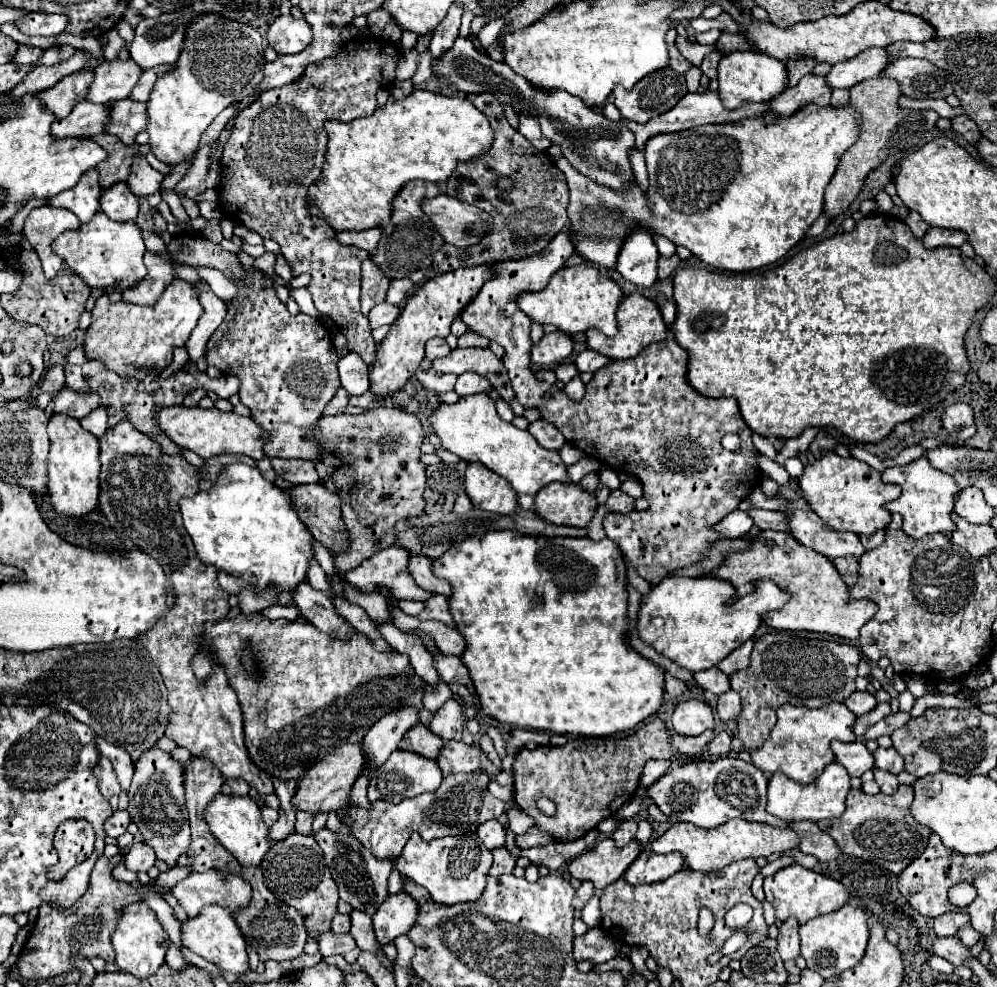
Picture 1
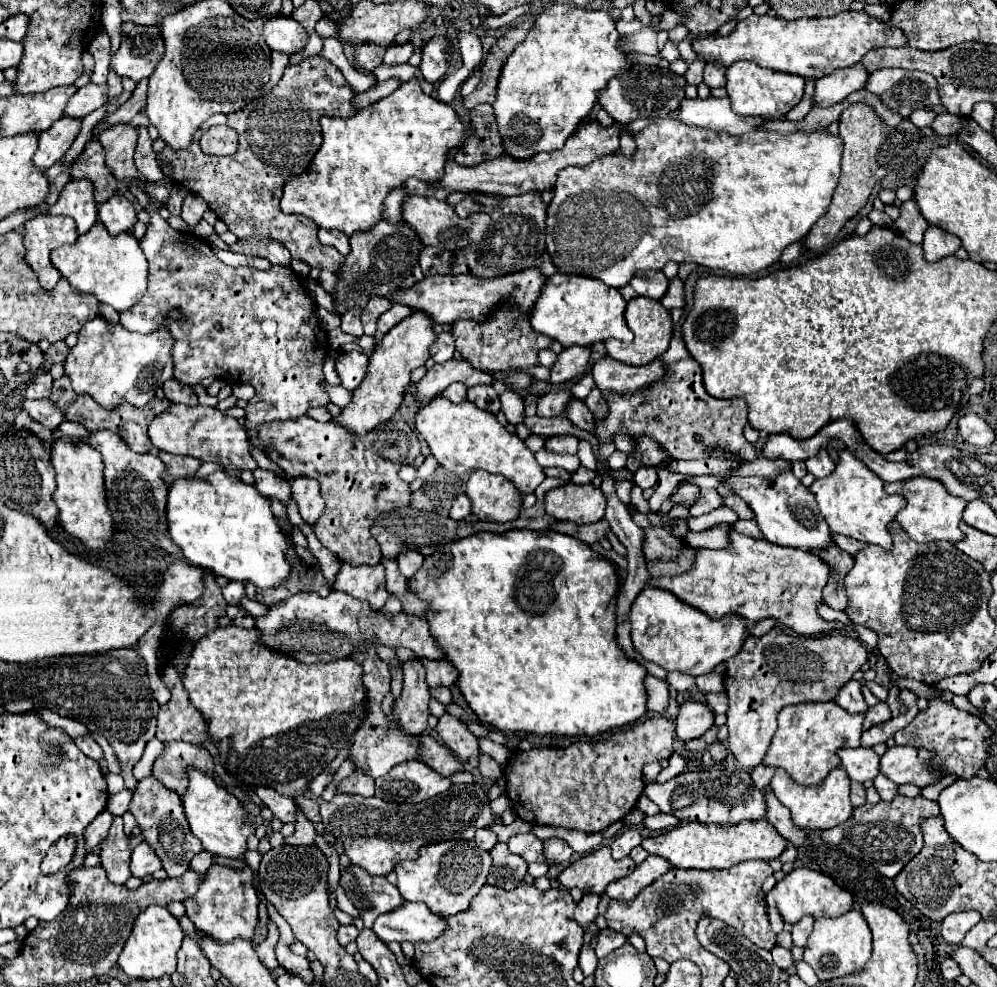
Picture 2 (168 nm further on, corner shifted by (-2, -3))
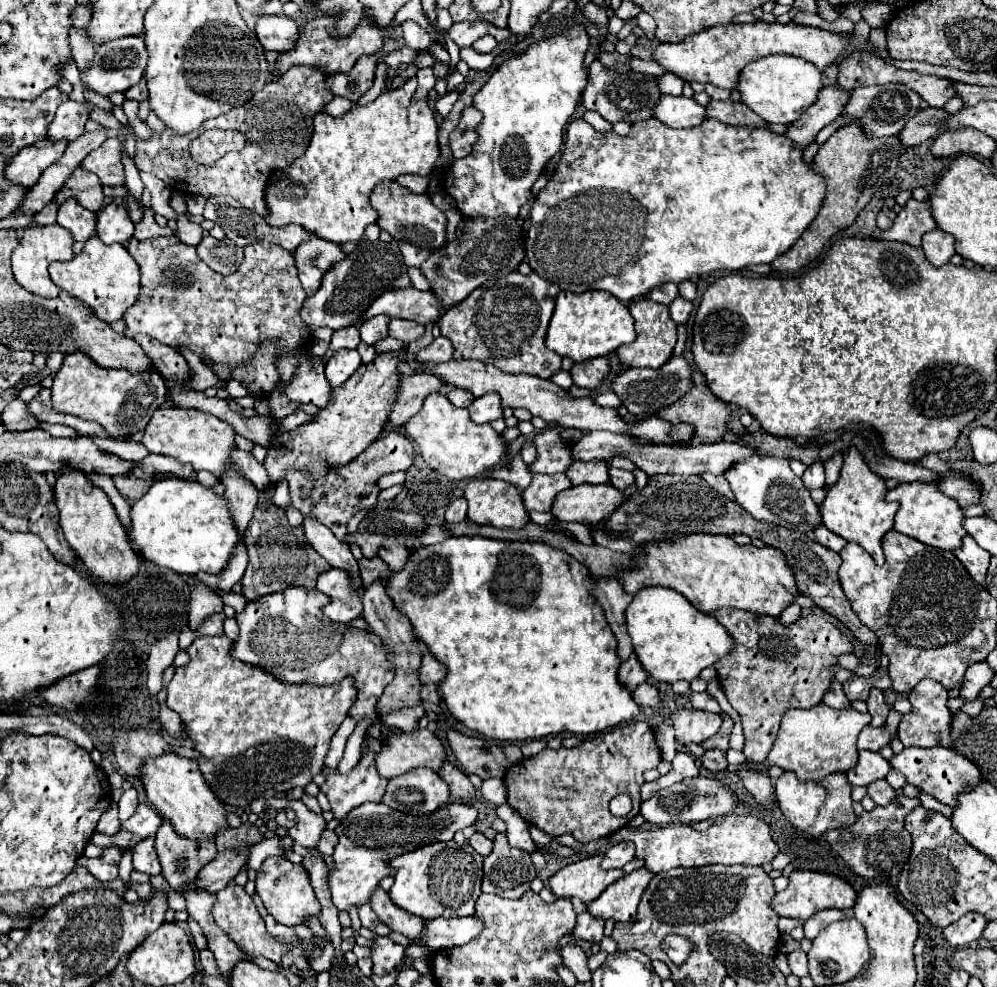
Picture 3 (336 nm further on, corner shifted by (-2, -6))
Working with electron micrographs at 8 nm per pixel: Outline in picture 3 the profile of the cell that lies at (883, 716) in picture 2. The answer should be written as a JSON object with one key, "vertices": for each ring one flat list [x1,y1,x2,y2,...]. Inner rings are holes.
{"vertices":[[872,689,870,691,870,697,868,697,868,713,872,715,872,721,870,725,872,727,882,727,886,723,886,717,888,717,888,705,884,703,884,695,880,689]]}

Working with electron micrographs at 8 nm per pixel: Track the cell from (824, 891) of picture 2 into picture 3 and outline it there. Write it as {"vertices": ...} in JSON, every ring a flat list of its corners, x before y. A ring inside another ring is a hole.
{"vertices":[[792,871,788,887,774,895,772,909,780,917,806,921,808,917,812,917,816,911,822,911,822,909,850,911,854,907,854,901,856,901,854,889,846,881,842,881,834,875,826,875,826,873,818,873,818,871]]}

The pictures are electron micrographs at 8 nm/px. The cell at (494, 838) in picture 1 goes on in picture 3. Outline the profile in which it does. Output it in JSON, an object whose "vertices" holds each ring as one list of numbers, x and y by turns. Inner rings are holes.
{"vertices":[[478,831,470,837,470,845,472,845,474,851,478,851,482,857,490,855,490,851,492,851,492,841,490,841,486,835,478,833]]}

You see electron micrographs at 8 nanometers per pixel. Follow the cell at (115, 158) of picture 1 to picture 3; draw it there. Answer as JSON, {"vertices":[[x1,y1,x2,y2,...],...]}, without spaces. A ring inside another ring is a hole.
{"vertices":[[80,165,66,179,64,187,58,191,58,203,64,203,68,197,76,197,80,205,84,205,86,209,94,213,98,213,104,205,104,193,102,193,100,179,92,171,82,169]]}

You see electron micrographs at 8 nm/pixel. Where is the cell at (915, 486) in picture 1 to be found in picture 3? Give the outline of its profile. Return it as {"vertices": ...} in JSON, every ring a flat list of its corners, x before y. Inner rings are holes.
{"vertices":[[914,481,914,483,896,485,894,489,888,491,886,501,900,503,900,509,896,513,896,523,894,523,894,529,898,533,908,535,912,539,918,539,938,549,948,549,948,551,954,551,956,547,962,545,962,537,966,535,966,529,962,527,964,511,954,499,944,495,940,489,936,489,934,483]]}

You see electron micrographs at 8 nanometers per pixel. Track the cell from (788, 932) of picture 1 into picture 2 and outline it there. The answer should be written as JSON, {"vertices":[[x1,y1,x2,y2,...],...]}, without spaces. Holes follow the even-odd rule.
{"vertices":[[804,916,800,922,794,924,794,928,792,928,794,946,806,946,806,938,810,936,812,926,814,926,814,918,808,918,808,916]]}

